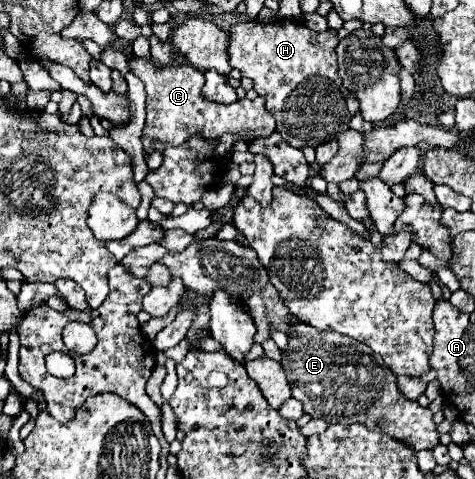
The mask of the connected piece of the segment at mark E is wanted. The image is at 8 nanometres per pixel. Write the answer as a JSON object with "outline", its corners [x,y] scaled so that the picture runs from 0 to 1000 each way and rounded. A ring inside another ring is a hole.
{"outline":[[[615,672],[615,697],[606,697],[606,727],[594,731],[589,764],[598,768],[615,827],[640,843],[640,860],[653,873],[728,889],[766,881],[775,898],[808,898],[808,906],[872,939],[909,939],[922,927],[909,860],[880,839],[855,835],[838,818],[834,785],[808,764],[800,739],[762,714],[707,693],[674,693],[640,672]]]}

